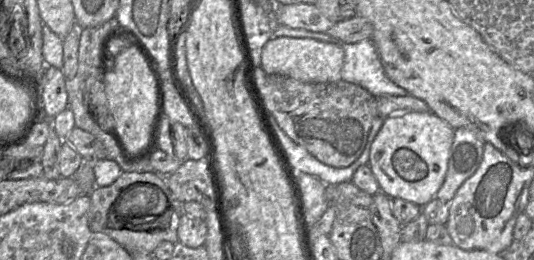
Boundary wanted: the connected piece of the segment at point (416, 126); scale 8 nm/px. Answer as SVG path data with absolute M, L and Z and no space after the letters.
M431 111L408 112L389 115L375 137L371 150L369 166L378 180L380 191L391 199L401 198L419 206L425 206L436 195L446 177L450 150L454 141L455 129Z

